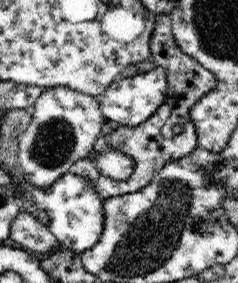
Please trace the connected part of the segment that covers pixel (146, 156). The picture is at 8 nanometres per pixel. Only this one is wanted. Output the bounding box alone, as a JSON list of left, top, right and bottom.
[68,103,198,201]

